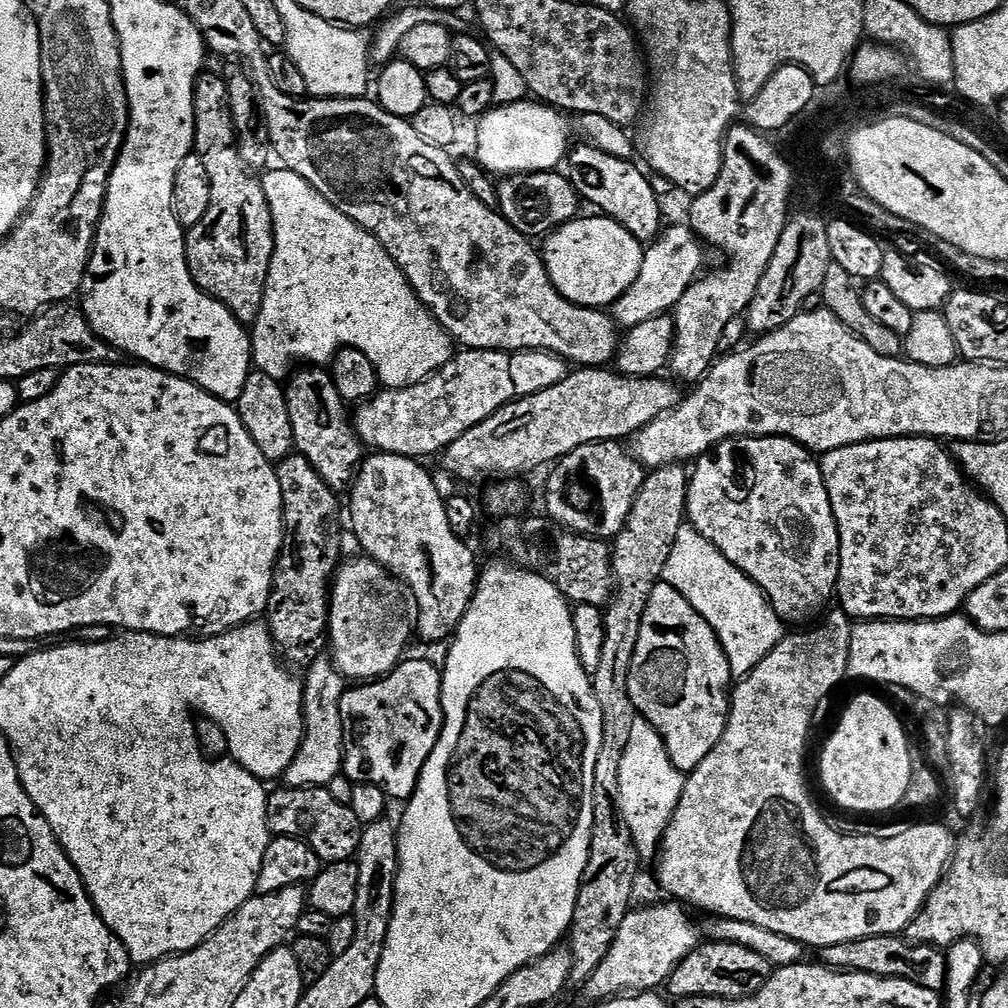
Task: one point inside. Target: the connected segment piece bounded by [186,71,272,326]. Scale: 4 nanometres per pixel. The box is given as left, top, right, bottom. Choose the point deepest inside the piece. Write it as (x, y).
(229, 252)

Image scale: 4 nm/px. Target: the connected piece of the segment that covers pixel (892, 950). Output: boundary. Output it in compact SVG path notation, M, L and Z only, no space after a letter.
M893 934L891 936L867 936L850 942L838 942L823 949L822 960L829 968L870 972L875 976L898 976L905 980L915 980L924 988L939 993L944 986L946 956L935 943L917 942L915 939Z

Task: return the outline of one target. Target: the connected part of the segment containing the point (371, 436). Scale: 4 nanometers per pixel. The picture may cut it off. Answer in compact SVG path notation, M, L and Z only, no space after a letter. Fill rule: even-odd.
M460 350L453 355L450 362L446 362L446 366L442 366L439 372L433 372L432 375L425 378L422 382L418 382L409 388L390 388L387 390L377 391L376 395L370 400L363 401L355 409L354 412L354 431L361 445L370 447L369 449L376 452L389 452L390 454L398 454L399 456L411 456L413 458L425 458L424 456L432 456L443 453L449 444L454 443L458 438L462 438L462 434L466 434L466 430L470 430L474 426L478 426L486 418L490 418L490 414L494 414L502 406L511 404L512 401L520 399L521 396L533 396L535 392L541 392L543 388L554 386L559 380L564 379L570 371L569 365L561 360L558 356L553 356L551 352L482 352L479 350Z

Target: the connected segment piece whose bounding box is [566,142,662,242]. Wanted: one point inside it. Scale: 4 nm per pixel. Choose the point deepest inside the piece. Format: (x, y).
(617, 189)

